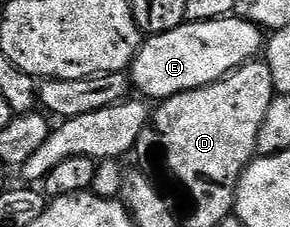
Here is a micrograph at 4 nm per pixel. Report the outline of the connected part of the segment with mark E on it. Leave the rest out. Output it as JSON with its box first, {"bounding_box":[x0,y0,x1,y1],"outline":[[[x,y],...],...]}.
{"bounding_box":[129,18,264,102],"outline":[[[224,18],[196,24],[185,22],[165,34],[147,36],[140,43],[129,75],[136,93],[144,92],[139,94],[152,96],[155,102],[162,102],[170,96],[224,80],[236,68],[256,59],[264,48],[264,33],[247,20]]]}

